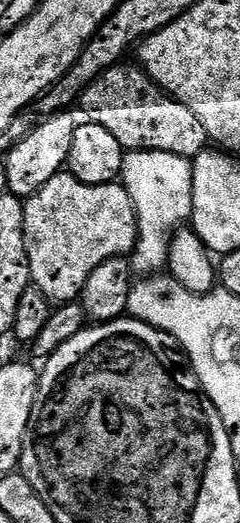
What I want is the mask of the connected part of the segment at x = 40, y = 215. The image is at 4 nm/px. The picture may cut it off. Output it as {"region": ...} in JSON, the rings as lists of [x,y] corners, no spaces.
{"region":[[[64,171],[49,179],[41,191],[26,198],[23,207],[23,234],[34,288],[40,289],[48,301],[62,303],[74,301],[82,294],[85,279],[89,279],[89,275],[93,275],[101,263],[114,257],[127,257],[134,250],[135,241],[139,237],[139,224],[133,199],[129,199],[122,184],[86,185],[69,171]]]}

